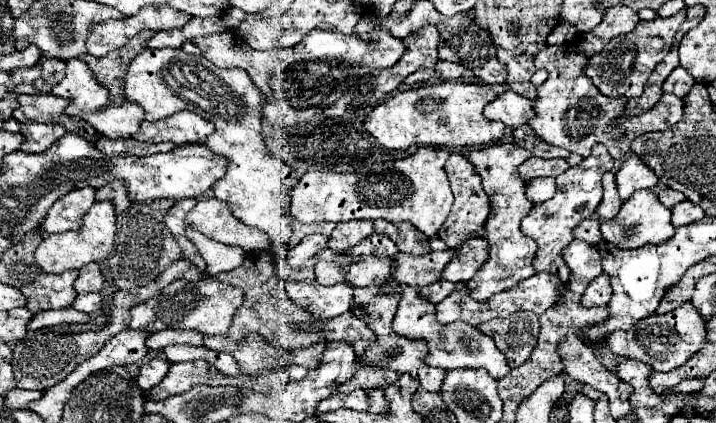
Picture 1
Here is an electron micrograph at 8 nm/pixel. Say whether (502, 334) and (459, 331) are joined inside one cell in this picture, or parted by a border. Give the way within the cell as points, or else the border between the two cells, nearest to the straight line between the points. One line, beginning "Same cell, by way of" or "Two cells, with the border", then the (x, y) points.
Two cells, with the border (477, 327), (483, 334), (492, 338), (495, 346), (507, 359), (510, 369)

